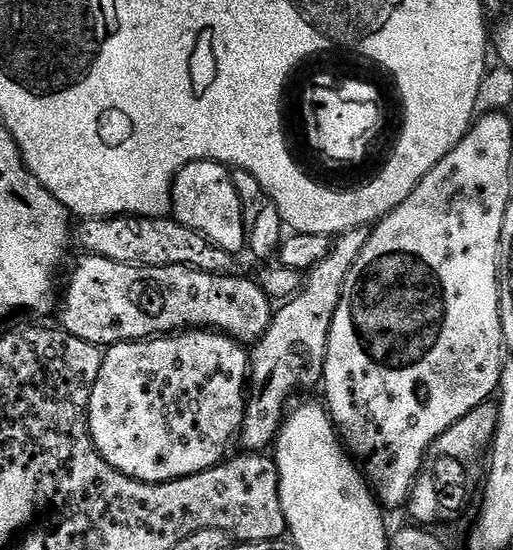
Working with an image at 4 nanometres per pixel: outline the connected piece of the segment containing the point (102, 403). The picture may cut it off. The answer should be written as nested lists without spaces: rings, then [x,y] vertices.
[[[179,330],[170,333],[169,336],[163,336],[160,340],[144,343],[138,347],[123,346],[103,355],[98,365],[98,377],[94,379],[94,386],[90,389],[90,399],[86,401],[86,437],[88,446],[100,467],[112,473],[124,484],[156,492],[163,492],[166,488],[181,488],[185,484],[194,484],[198,480],[219,475],[239,455],[238,447],[242,444],[244,405],[248,400],[250,383],[250,358],[251,353],[241,343],[214,330]]]

